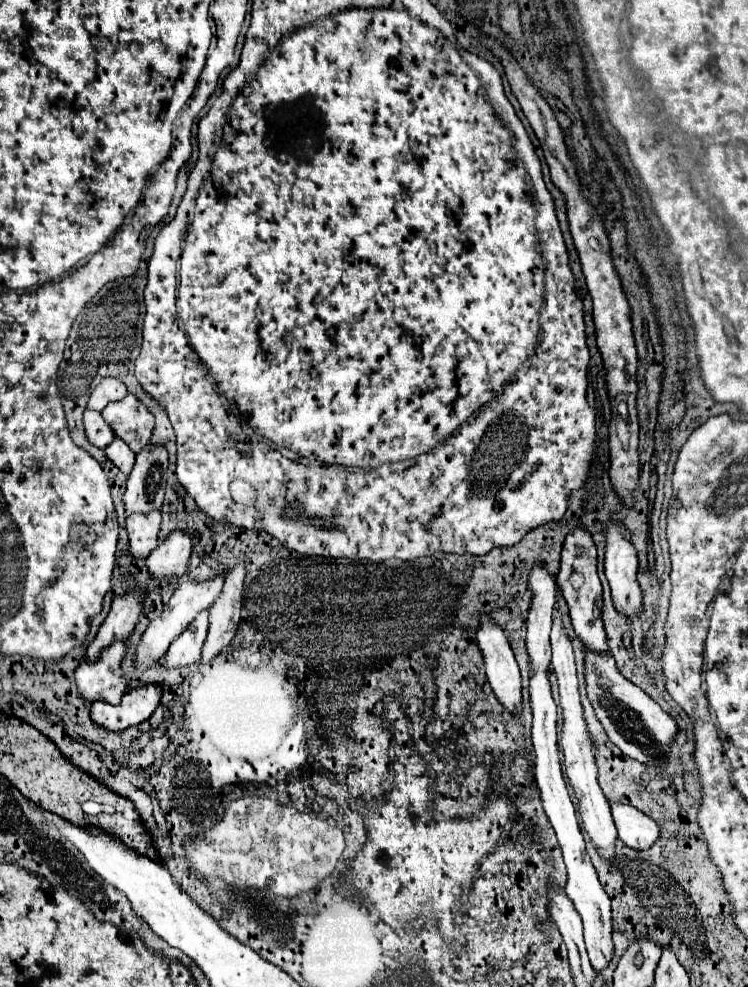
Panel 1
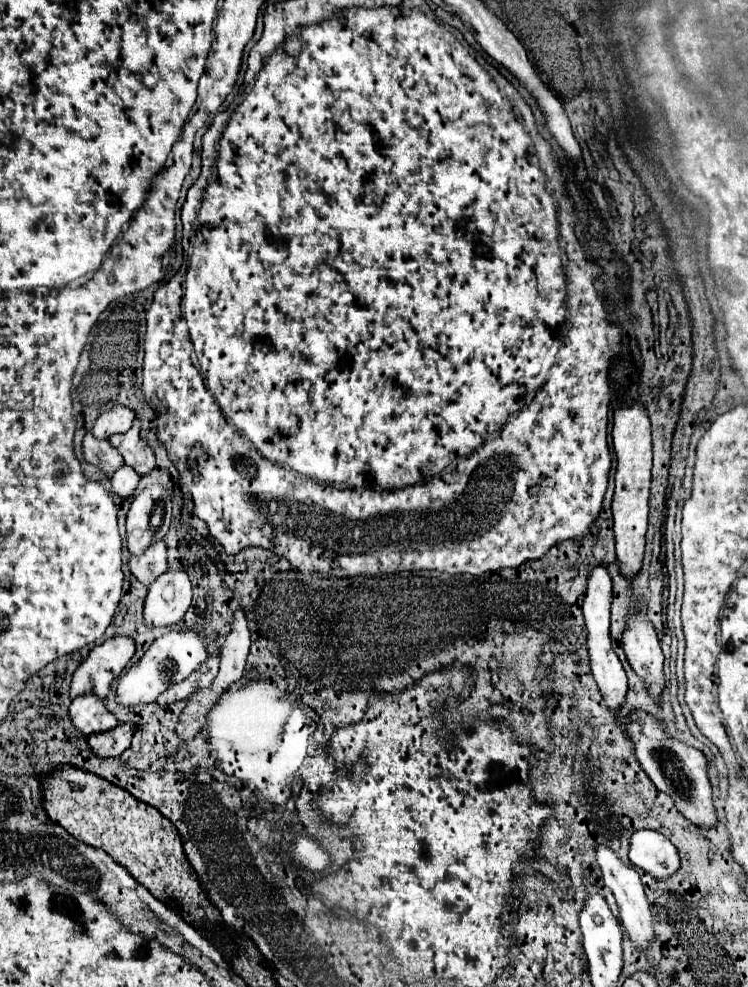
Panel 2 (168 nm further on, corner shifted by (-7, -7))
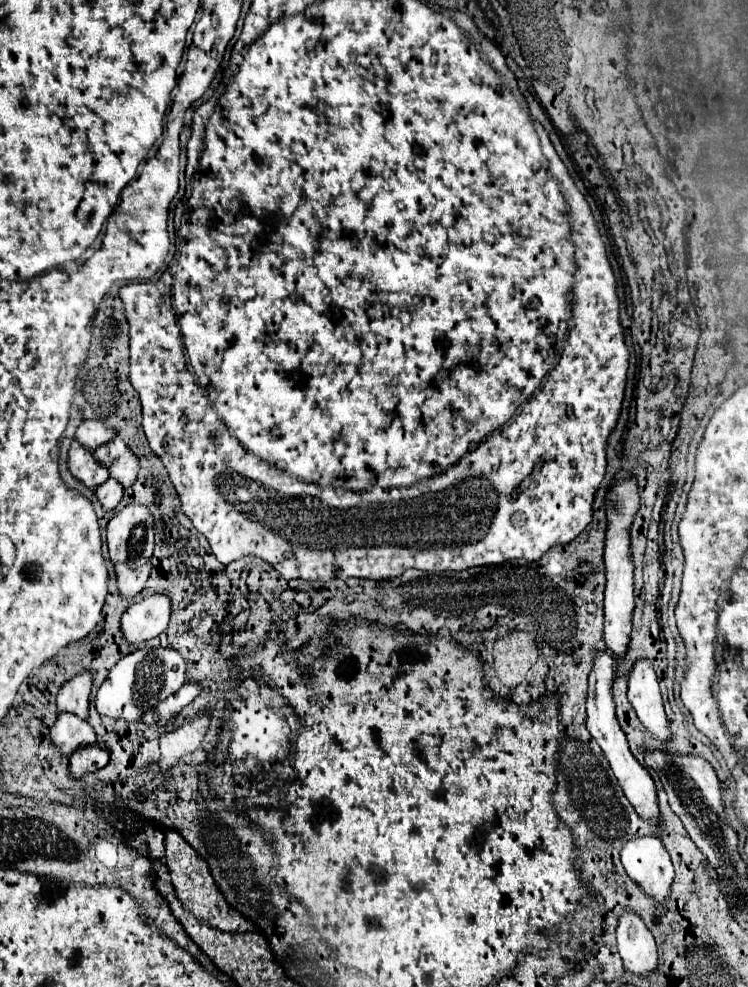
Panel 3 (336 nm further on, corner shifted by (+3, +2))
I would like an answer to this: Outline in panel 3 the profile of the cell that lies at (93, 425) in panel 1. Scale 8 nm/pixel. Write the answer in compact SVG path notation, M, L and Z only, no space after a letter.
M73 442L69 448L67 468L73 478L83 482L91 490L101 486L109 478L109 472L103 466L99 466L97 462L93 462L93 454L89 454L89 450L85 450L77 442Z

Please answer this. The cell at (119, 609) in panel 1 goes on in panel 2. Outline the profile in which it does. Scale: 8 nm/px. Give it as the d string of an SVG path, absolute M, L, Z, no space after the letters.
M117 635L97 645L73 675L71 699L91 689L99 697L107 697L111 681L121 675L125 665L131 661L133 653L135 653L135 641L127 635Z

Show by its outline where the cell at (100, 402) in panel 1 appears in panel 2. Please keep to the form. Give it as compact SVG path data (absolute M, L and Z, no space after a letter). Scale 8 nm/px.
M115 405L115 407L111 407L109 411L103 411L97 417L97 421L95 421L95 425L93 425L91 431L93 431L95 437L101 437L101 439L105 437L107 439L113 433L127 431L127 427L131 427L133 417L135 417L135 413L129 407Z

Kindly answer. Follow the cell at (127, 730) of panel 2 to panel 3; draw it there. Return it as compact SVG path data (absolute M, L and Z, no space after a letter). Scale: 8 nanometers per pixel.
M87 746L85 750L77 750L77 754L69 758L69 774L73 780L83 780L85 774L101 770L107 764L109 764L109 754L105 748Z

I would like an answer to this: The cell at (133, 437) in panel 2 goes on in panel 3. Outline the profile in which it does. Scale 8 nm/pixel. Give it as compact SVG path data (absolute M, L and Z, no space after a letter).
M113 438L109 444L99 446L93 454L95 462L109 468L109 476L115 478L123 488L129 488L139 472L139 462L129 446L121 438Z

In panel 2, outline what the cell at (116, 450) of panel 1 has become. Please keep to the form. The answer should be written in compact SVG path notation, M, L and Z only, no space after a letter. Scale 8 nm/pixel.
M123 465L123 467L119 467L119 469L113 473L111 483L113 483L115 493L119 493L123 499L127 499L127 497L137 489L139 473L135 473L129 465Z

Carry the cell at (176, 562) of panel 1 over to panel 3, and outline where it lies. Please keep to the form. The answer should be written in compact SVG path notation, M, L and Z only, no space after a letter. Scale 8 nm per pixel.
M153 594L153 596L145 596L141 602L129 606L121 618L121 634L129 644L139 644L145 640L151 640L155 636L159 636L167 624L169 624L169 614L171 614L171 604L169 598L165 594Z

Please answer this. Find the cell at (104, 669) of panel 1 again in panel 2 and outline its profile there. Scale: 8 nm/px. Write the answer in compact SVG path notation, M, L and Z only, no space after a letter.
M93 691L75 697L71 701L69 715L71 715L75 727L79 727L79 731L83 731L83 735L107 731L119 723L115 713L111 713L107 709L105 699L95 695Z

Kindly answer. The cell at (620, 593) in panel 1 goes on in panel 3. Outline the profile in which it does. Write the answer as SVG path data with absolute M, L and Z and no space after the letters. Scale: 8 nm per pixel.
M639 660L629 676L629 702L633 704L639 722L657 740L669 742L671 728L663 710L659 682L649 660Z

